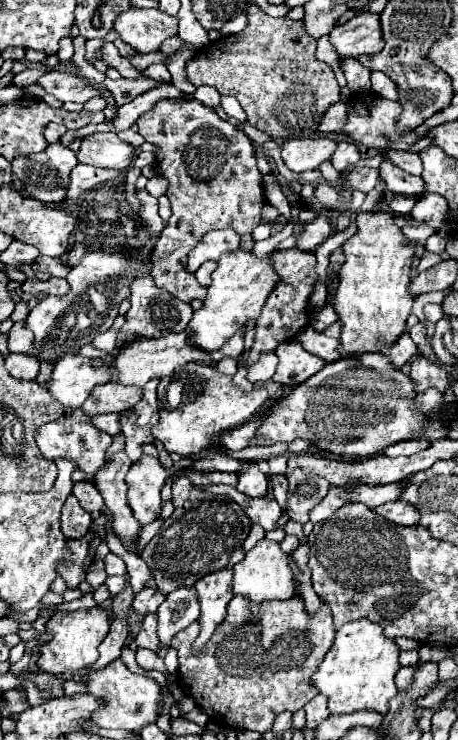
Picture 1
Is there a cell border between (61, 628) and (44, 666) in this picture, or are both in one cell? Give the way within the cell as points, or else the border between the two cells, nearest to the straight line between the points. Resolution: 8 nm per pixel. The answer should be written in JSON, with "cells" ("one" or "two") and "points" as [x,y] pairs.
{"cells":"one","points":[[58,661]]}

